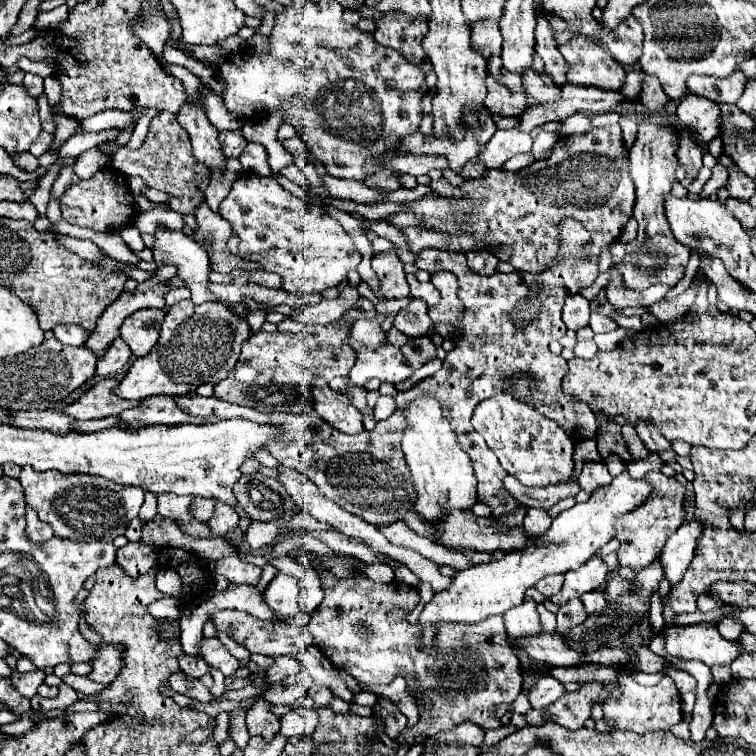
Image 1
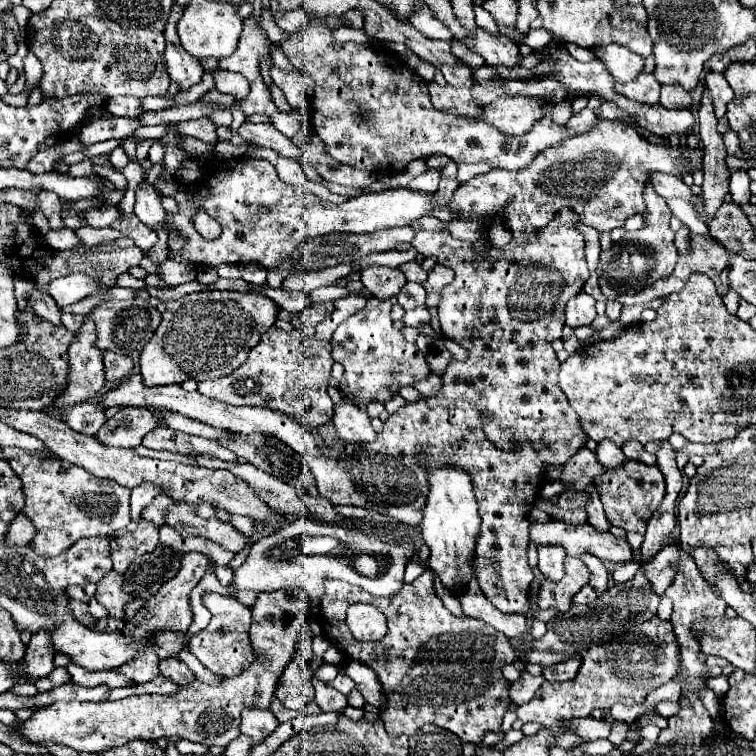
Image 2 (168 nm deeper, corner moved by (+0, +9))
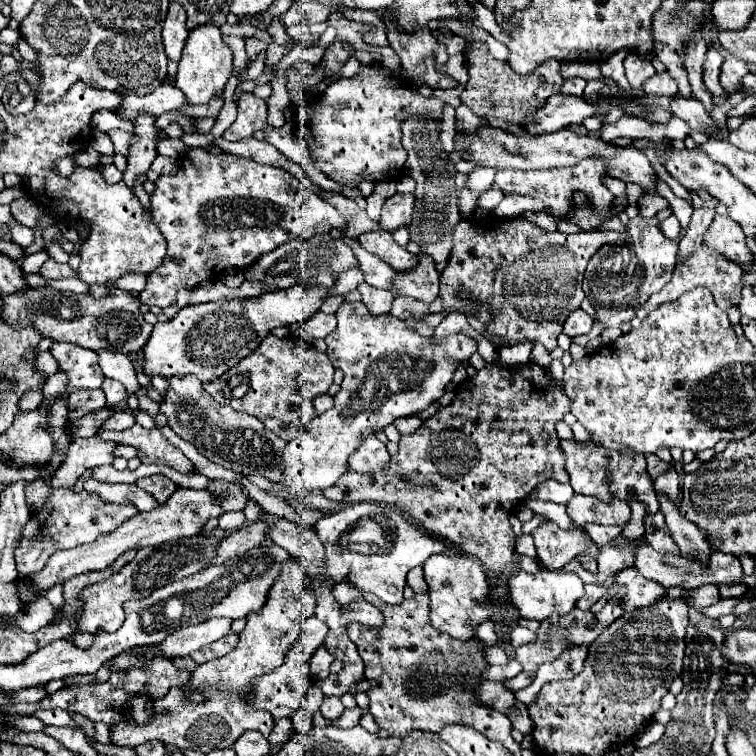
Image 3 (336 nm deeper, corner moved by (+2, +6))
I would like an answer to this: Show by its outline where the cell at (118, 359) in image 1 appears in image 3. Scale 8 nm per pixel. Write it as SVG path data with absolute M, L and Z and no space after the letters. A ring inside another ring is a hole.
M105 378L101 388L103 388L103 392L105 392L109 404L119 404L119 402L127 396L125 386L123 386L121 382L117 382L117 380L111 380L111 378Z

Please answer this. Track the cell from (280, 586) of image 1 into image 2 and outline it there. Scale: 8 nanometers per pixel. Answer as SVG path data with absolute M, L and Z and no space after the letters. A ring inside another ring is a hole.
M301 589L293 591L275 591L275 593L259 593L257 601L253 605L253 623L251 623L251 649L255 653L255 661L239 675L235 677L223 677L217 685L207 685L199 679L191 681L189 685L181 685L177 693L171 695L137 695L137 697L125 697L119 701L99 701L99 703L81 703L81 701L57 701L45 709L39 709L29 721L23 723L19 735L21 739L29 739L35 743L55 741L63 743L67 747L73 747L77 751L91 751L91 753L103 753L107 749L125 745L133 739L147 739L155 741L159 737L179 737L201 745L217 745L225 747L229 741L239 737L239 725L241 725L241 711L245 707L259 707L269 709L273 701L273 693L277 687L277 681L285 669L285 665L291 661L295 653L295 643L299 637L301 627L307 623L309 615L309 597Z

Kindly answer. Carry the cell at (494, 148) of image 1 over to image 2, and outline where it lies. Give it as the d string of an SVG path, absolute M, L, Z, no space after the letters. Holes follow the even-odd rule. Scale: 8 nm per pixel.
M583 109L579 115L573 115L571 117L571 121L565 125L565 127L569 127L569 129L577 129L577 131L581 131L581 133L589 133L591 129L595 129L595 125L597 125L597 115L591 111L591 109Z

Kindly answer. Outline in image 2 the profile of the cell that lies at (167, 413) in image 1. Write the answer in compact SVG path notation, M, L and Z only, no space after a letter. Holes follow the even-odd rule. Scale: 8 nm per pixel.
M125 407L99 429L95 439L107 447L133 449L155 427L159 427L159 417L151 409Z

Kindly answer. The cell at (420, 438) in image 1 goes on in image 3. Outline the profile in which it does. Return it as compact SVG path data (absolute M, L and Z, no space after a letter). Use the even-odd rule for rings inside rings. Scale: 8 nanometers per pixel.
M463 552L459 556L435 554L423 564L423 570L425 570L425 580L429 584L431 624L457 640L471 640L473 628L477 624L481 624L483 620L489 620L489 610L479 608L475 604L475 602L489 600L485 570L467 552Z

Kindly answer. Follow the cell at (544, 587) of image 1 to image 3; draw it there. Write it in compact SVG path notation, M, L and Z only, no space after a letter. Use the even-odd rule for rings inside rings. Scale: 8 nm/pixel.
M545 522L531 532L537 546L539 562L549 570L561 570L571 562L589 542L589 536L583 528L561 530L555 522Z

